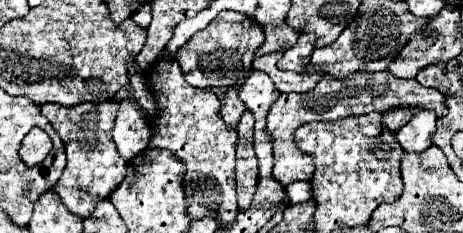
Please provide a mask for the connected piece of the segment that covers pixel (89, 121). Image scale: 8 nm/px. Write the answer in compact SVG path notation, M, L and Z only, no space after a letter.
M118 101L80 103L74 107L48 103L48 105L42 105L40 109L42 109L42 115L58 131L68 155L68 163L64 167L62 177L54 185L54 191L60 195L62 203L72 213L80 217L88 217L94 209L94 203L102 197L108 197L110 191L114 191L126 175L126 161L118 155L116 145L112 141L112 127L118 115Z

